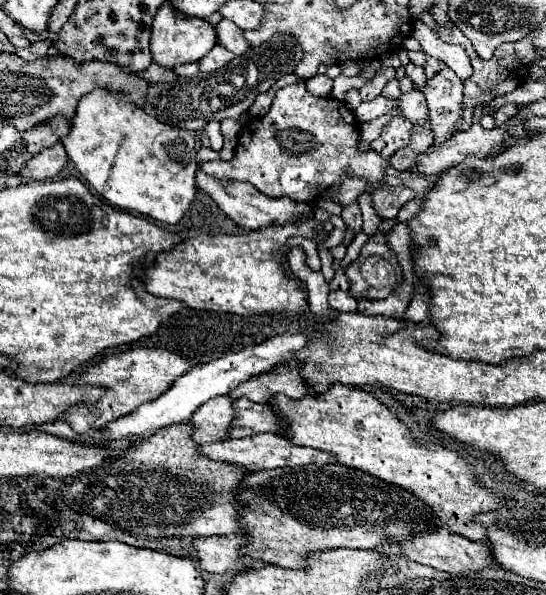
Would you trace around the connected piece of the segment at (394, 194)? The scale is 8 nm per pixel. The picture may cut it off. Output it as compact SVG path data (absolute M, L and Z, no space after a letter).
M388 187L378 189L372 197L374 207L382 219L394 219L404 203L414 199L416 193L410 187Z

